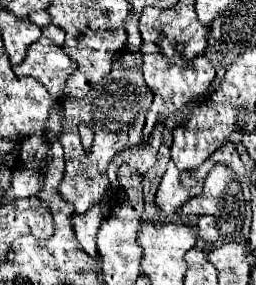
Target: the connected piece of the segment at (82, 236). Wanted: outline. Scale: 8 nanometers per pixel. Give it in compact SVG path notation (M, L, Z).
M93 205L85 213L73 215L73 219L71 219L73 229L77 233L77 241L81 243L81 247L91 257L97 257L99 255L97 245L95 245L95 237L97 237L97 231L99 231L101 221L103 221L103 209L101 209L101 205Z

